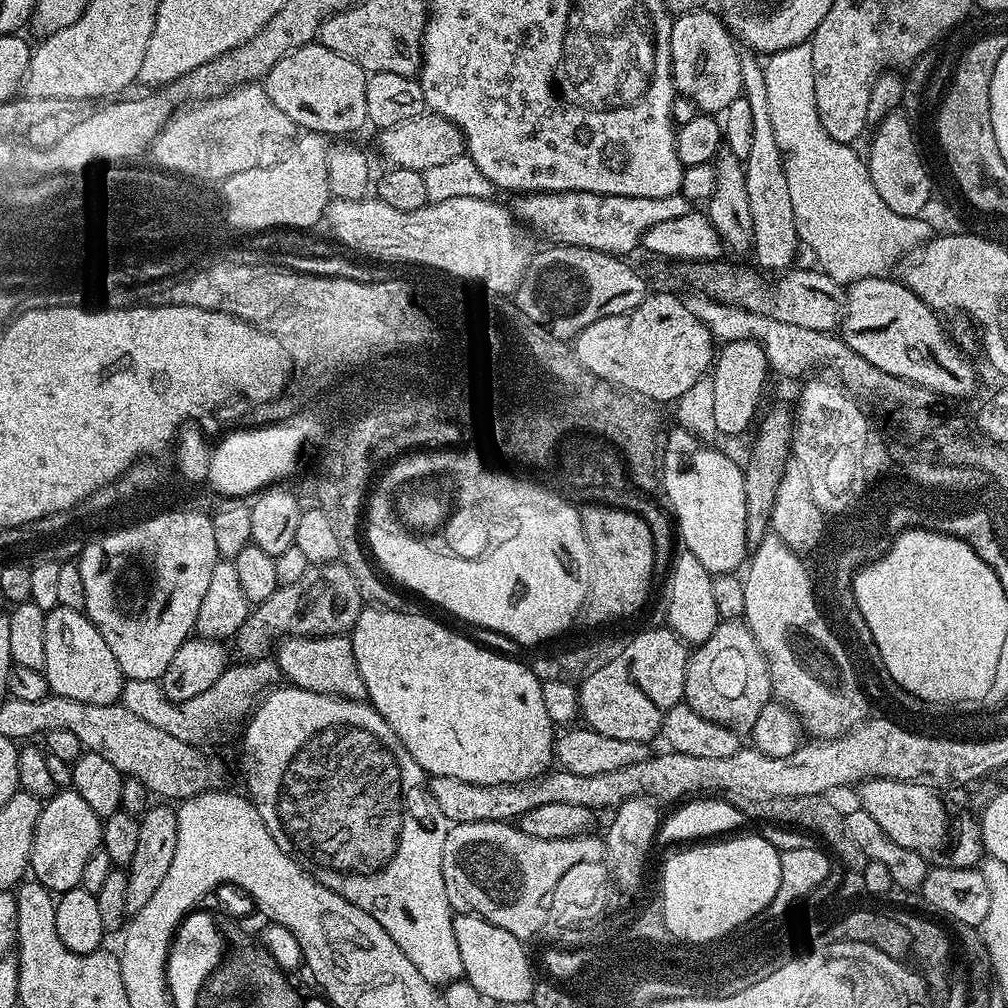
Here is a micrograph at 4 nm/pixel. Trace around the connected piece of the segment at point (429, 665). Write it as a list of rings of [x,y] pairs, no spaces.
[[[379,606],[361,607],[360,616],[351,630],[350,639],[354,646],[354,658],[358,658],[358,670],[362,674],[362,682],[366,682],[368,700],[372,707],[378,714],[382,714],[382,718],[386,718],[390,730],[394,730],[402,746],[410,750],[410,758],[414,758],[414,762],[418,762],[418,766],[429,777],[462,778],[462,782],[471,784],[510,784],[543,776],[553,767],[554,725],[550,714],[546,714],[546,706],[542,703],[542,682],[532,673],[527,663],[519,664],[508,656],[499,656],[498,653],[467,640],[462,633],[410,610],[392,611]]]

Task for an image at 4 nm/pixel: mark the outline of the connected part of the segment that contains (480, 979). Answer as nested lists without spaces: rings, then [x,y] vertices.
[[[473,912],[453,915],[454,938],[462,954],[463,979],[468,981],[485,1001],[505,1006],[508,1003],[526,1002],[536,995],[536,976],[532,973],[532,960],[528,957],[525,941],[514,938],[502,926],[486,922],[486,918]]]

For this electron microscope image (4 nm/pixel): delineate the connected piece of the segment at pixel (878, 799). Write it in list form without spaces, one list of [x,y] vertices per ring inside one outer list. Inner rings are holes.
[[[876,778],[863,781],[859,785],[859,807],[898,846],[922,854],[929,865],[949,864],[951,868],[975,868],[982,860],[981,825],[971,820],[956,804],[947,804],[935,787],[915,784],[912,781],[894,781]]]

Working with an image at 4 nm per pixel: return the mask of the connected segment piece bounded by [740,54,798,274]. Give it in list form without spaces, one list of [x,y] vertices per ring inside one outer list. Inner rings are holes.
[[[752,54],[741,55],[740,65],[742,66],[743,95],[747,96],[750,102],[750,110],[754,113],[754,122],[756,123],[756,145],[750,150],[750,154],[742,162],[745,174],[747,201],[750,202],[751,221],[754,226],[751,255],[753,257],[756,256],[754,264],[757,269],[763,270],[765,273],[776,272],[768,274],[780,274],[793,267],[795,260],[792,259],[796,256],[796,244],[798,248],[794,205],[790,202],[790,186],[786,186],[784,160],[780,157],[778,141],[774,139],[774,125],[770,123],[770,105],[766,102],[766,74],[764,73],[764,65]]]

